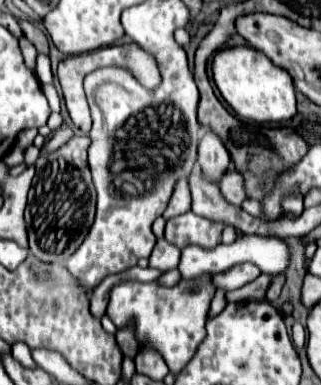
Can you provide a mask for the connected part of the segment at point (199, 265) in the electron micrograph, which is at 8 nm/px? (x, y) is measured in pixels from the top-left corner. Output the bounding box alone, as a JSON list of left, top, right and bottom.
[177,235,291,279]

